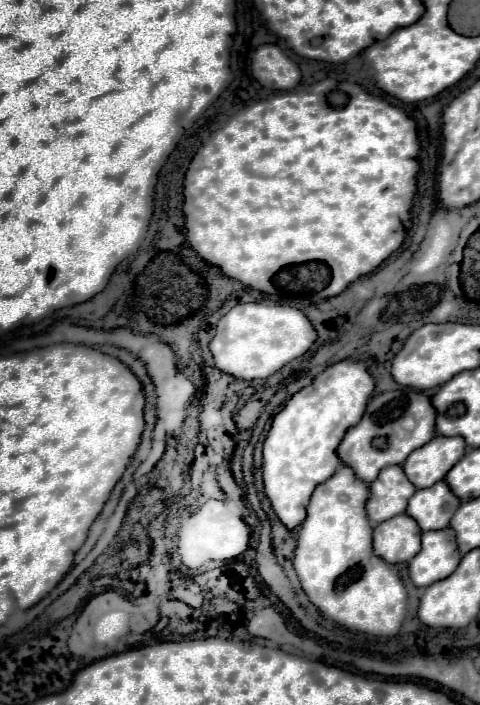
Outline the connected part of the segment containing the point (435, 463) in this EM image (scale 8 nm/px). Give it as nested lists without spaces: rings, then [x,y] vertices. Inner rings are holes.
[[[434,436],[420,450],[414,450],[402,464],[408,480],[418,488],[430,488],[444,478],[444,474],[464,456],[462,438]]]

